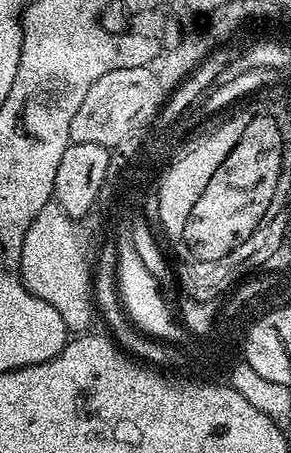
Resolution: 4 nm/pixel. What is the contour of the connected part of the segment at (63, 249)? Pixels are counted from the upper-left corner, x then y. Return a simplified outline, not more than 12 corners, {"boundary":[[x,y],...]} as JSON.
{"boundary":[[54,199],[25,235],[27,290],[65,319],[92,328],[92,274],[75,253],[75,225]]}

